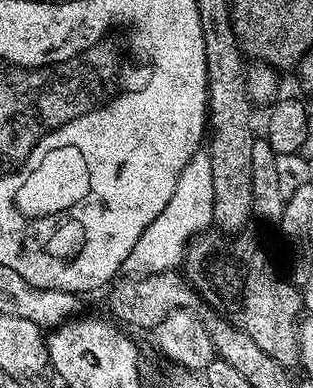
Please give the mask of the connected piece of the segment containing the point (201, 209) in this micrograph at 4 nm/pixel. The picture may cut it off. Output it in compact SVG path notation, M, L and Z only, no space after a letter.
M198 152L186 164L183 172L179 172L179 180L175 184L175 192L171 192L171 200L167 200L167 208L163 208L163 212L159 212L159 216L147 224L143 236L139 236L135 248L131 248L131 256L127 256L123 267L124 273L136 280L180 267L185 261L185 248L190 240L206 233L212 226L211 160L208 153Z

